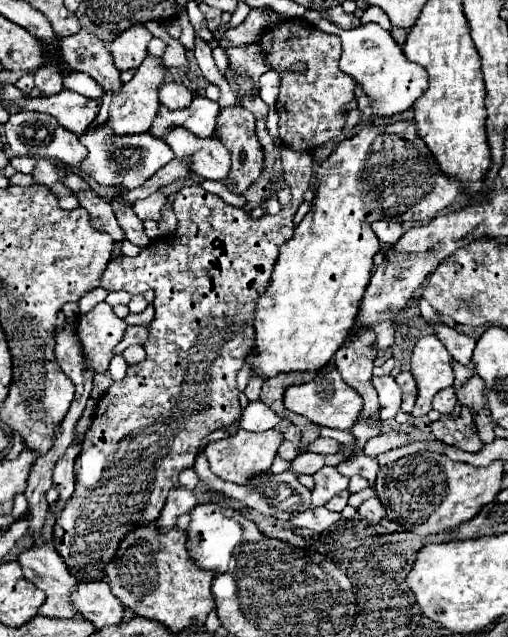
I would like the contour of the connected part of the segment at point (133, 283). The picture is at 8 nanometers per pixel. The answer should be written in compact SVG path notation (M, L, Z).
M283 147L281 150L280 159L283 167L283 177L286 184L290 188L294 188L294 204L280 210L280 214L276 216L262 216L262 218L250 218L250 214L242 208L236 208L236 206L230 206L226 204L220 196L216 194L208 194L204 188L200 186L184 186L178 196L174 198L174 214L178 216L178 228L172 236L174 242L152 242L148 244L138 256L116 256L108 262L108 268L104 270L104 274L100 276L100 286L112 291L127 291L130 294L144 294L146 290L154 290L156 298L154 298L154 308L156 308L156 314L154 314L154 320L150 324L150 338L148 342L144 344L146 348L146 360L142 364L138 364L138 368L128 368L126 376L122 382L118 384L112 384L108 388L108 392L98 400L98 406L96 406L96 412L94 412L94 418L92 418L92 424L86 432L86 438L82 442L82 450L76 458L76 490L72 494L72 498L68 500L68 504L64 506L64 510L60 512L58 520L56 520L56 526L54 526L54 548L58 548L58 554L64 558L66 566L70 568L70 572L74 572L78 576L78 580L100 580L102 578L102 568L104 564L108 564L108 560L112 560L114 556L114 548L118 548L118 540L122 540L122 534L126 534L130 528L134 528L134 524L146 524L146 522L152 522L160 516L164 504L166 504L166 496L170 492L170 488L174 488L174 484L178 484L178 474L182 468L188 468L188 466L194 466L194 460L198 456L198 446L200 442L214 430L222 428L222 426L230 426L234 424L238 418L240 418L240 402L238 402L238 388L236 388L236 372L240 370L240 366L244 364L246 356L252 352L254 348L254 314L256 314L256 304L258 304L258 298L266 292L268 284L270 284L270 274L272 274L272 268L274 268L274 262L278 258L278 252L280 252L280 246L292 238L294 234L294 224L292 224L292 216L296 214L298 206L302 204L302 196L304 192L308 190L308 184L310 184L310 178L312 178L312 154L310 152L290 152L290 148Z

